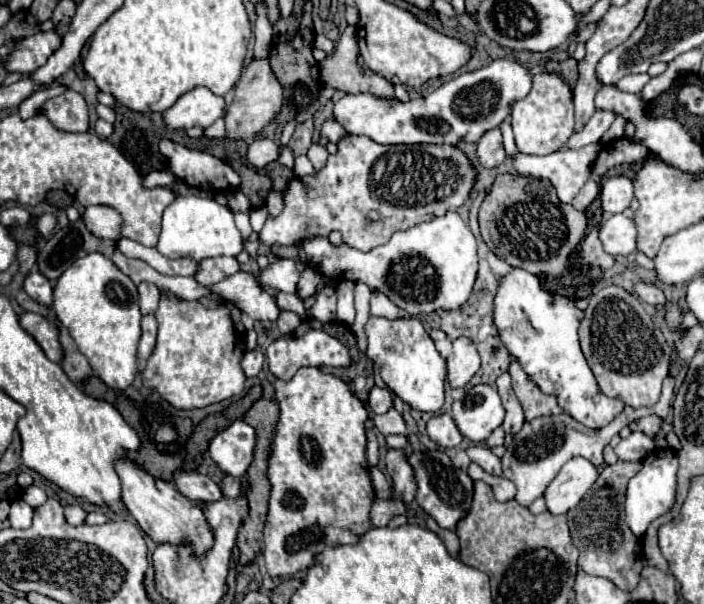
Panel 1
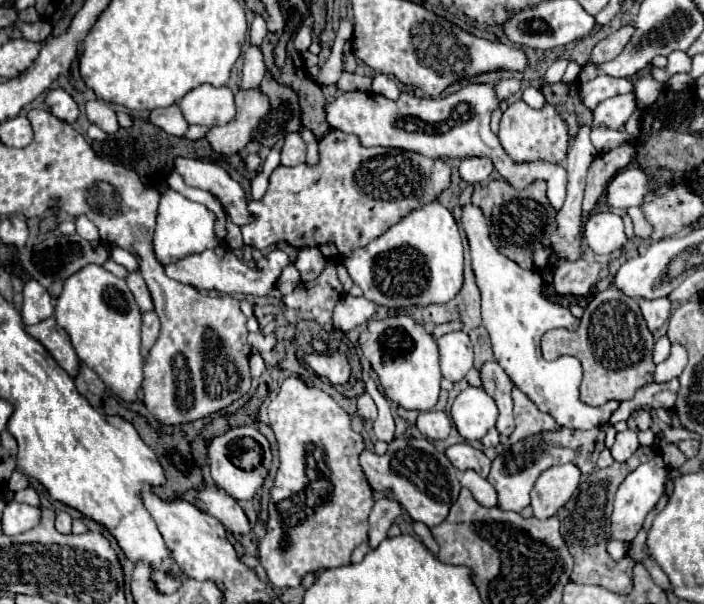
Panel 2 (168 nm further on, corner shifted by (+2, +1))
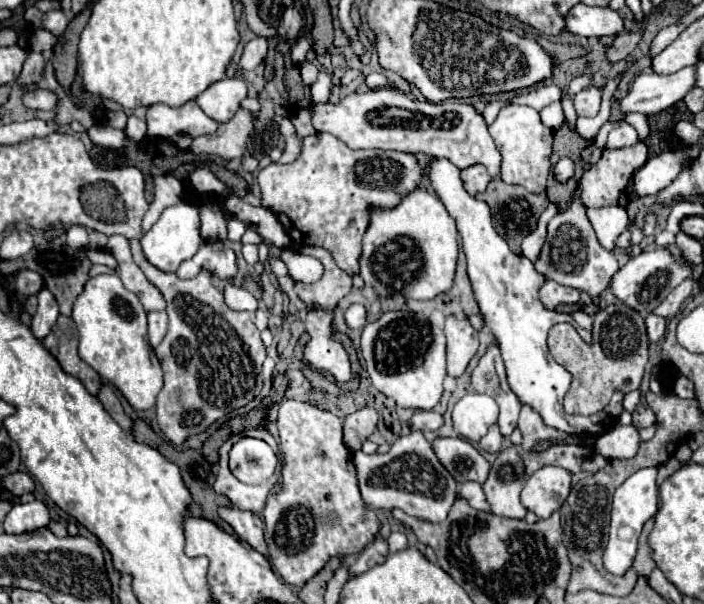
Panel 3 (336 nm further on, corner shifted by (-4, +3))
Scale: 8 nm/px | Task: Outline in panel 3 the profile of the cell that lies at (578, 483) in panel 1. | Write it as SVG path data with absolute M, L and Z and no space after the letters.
M552 465L542 467L526 481L520 493L520 501L536 517L546 519L566 501L570 493L570 481L570 471Z

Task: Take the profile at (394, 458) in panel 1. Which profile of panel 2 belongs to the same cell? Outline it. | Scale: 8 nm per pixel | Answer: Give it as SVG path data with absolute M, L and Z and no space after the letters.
M382 495L374 503L372 513L370 513L370 533L368 533L368 539L370 539L370 547L372 549L376 545L380 545L380 541L386 537L388 527L392 525L392 521L400 513L404 513L404 509L402 509L402 505L392 495Z

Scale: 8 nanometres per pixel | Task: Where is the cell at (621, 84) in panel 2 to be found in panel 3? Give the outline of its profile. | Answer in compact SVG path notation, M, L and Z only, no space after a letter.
M588 87L574 97L574 107L578 117L594 117L600 107L600 91L596 87Z

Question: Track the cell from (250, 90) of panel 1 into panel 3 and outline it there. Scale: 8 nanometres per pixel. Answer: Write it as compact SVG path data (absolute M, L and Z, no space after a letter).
M240 109L228 123L222 123L216 135L202 135L188 147L192 153L218 155L222 159L242 159L246 151L246 141L254 129L254 121L246 109Z

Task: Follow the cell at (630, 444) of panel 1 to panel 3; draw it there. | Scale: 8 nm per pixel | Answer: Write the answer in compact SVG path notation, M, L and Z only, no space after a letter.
M616 423L612 429L602 433L596 439L594 451L602 457L610 459L630 459L636 455L640 445L640 437L634 425L620 425Z

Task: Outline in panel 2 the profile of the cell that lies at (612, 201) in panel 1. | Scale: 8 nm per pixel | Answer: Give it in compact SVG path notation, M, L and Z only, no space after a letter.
M628 167L610 179L606 199L612 209L628 209L632 205L640 205L646 191L646 173L642 169Z

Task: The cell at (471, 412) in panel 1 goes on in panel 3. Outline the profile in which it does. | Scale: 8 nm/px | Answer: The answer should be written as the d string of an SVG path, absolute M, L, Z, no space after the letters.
M466 393L452 409L452 423L460 437L478 443L498 419L498 405L490 395Z

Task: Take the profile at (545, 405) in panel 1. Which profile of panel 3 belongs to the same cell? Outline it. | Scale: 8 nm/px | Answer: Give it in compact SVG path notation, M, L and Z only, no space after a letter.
M526 405L520 411L518 429L522 433L522 449L526 453L534 453L534 447L540 441L558 441L558 439L562 439L560 431L554 431L552 427L546 427L542 423L540 415L536 411L532 411L530 407L526 407Z

